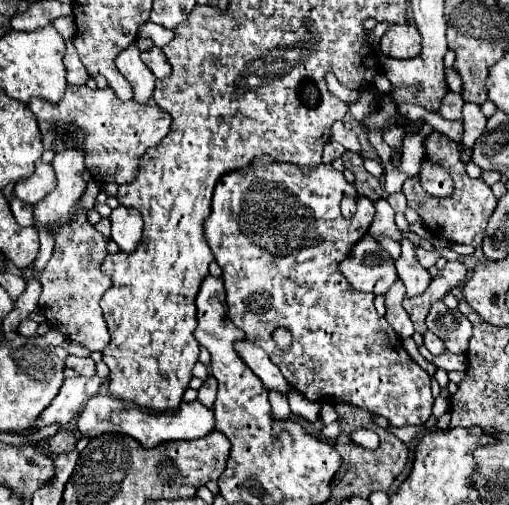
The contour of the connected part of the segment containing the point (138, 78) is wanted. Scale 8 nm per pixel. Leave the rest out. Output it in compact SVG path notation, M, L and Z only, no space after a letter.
M130 43L124 51L116 55L116 67L118 71L128 79L128 83L134 89L134 101L146 103L154 93L154 75L152 71L142 63L140 49L136 43Z

